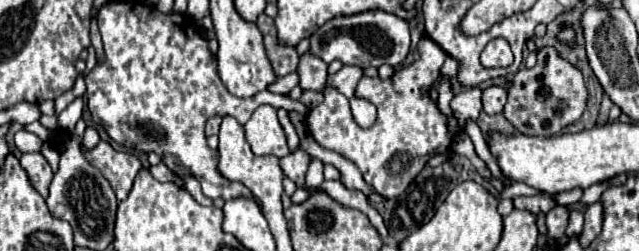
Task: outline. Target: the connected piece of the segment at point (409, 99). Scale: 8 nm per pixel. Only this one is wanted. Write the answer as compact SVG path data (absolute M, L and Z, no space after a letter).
M422 38L418 42L420 58L414 60L410 66L400 68L394 72L392 78L368 78L364 76L356 86L356 96L370 100L378 108L376 124L368 130L356 126L350 102L342 94L328 94L324 102L312 108L306 114L306 126L314 140L328 150L342 154L344 158L352 160L364 174L364 180L382 194L384 198L396 198L406 190L406 186L420 174L424 164L436 156L446 152L454 136L448 126L448 116L442 112L430 112L430 88L440 78L440 68L444 62L442 48L432 42L430 38Z

